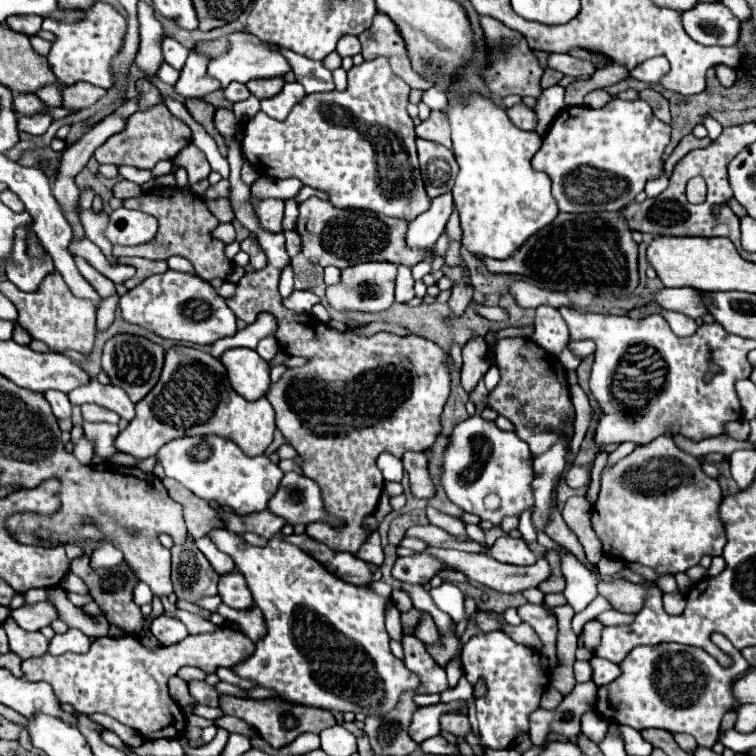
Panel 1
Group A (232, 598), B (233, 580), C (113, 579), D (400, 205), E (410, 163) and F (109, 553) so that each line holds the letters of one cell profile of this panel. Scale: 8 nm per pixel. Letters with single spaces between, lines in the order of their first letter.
A B
C
D E
F

